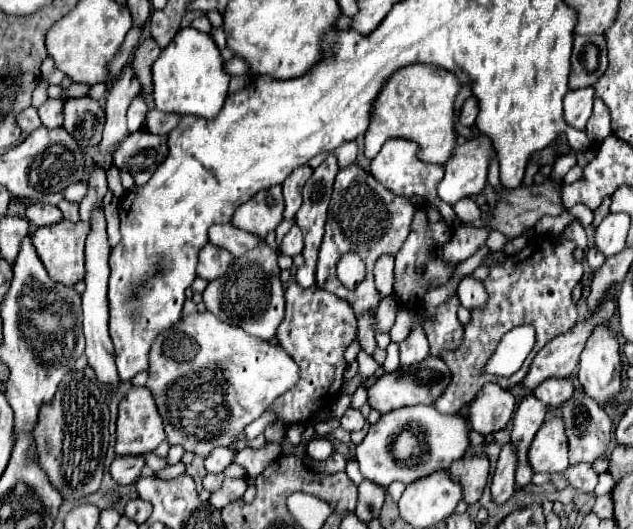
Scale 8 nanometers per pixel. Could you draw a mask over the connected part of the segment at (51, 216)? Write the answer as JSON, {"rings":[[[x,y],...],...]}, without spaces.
{"rings":[[[49,204],[27,206],[25,214],[27,214],[27,220],[33,222],[35,226],[47,226],[47,224],[53,224],[53,222],[63,220],[61,210],[57,206],[49,206]]]}

